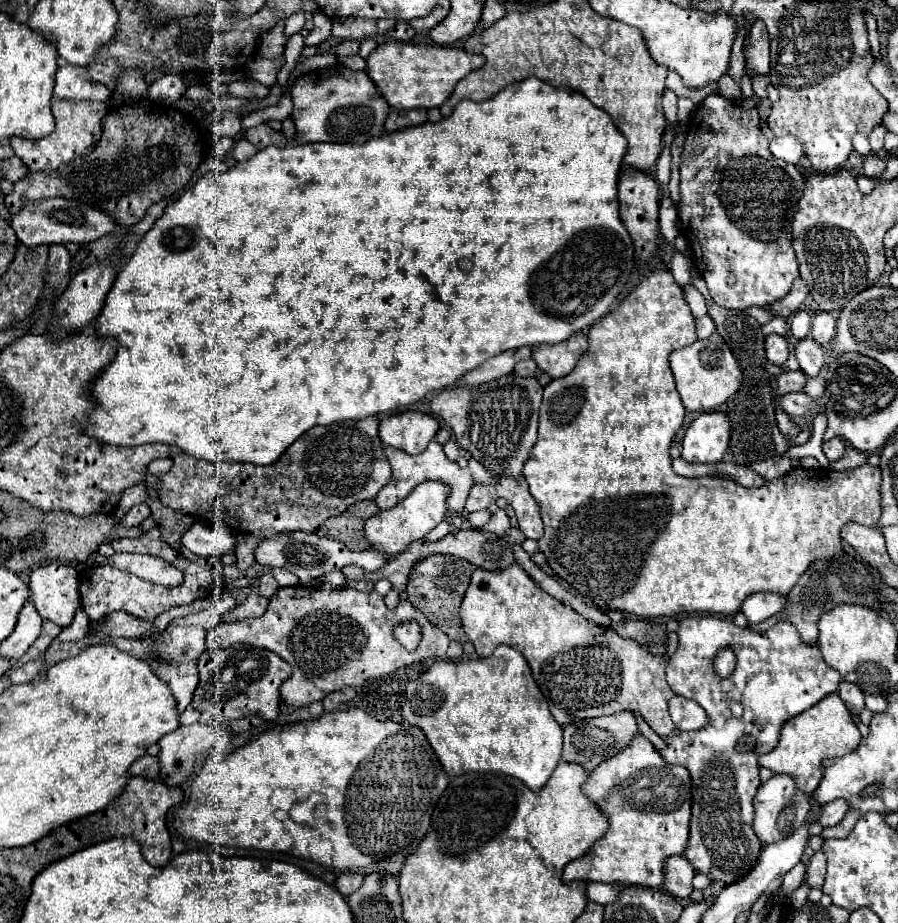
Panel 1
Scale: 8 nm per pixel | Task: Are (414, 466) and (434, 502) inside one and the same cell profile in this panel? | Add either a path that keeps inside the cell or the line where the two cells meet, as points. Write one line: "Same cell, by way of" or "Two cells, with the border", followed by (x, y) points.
Two cells, with the border (381, 510), (391, 509), (396, 503), (403, 501), (404, 497), (407, 497), (424, 481), (441, 481), (445, 486), (449, 487), (445, 504), (450, 515)

